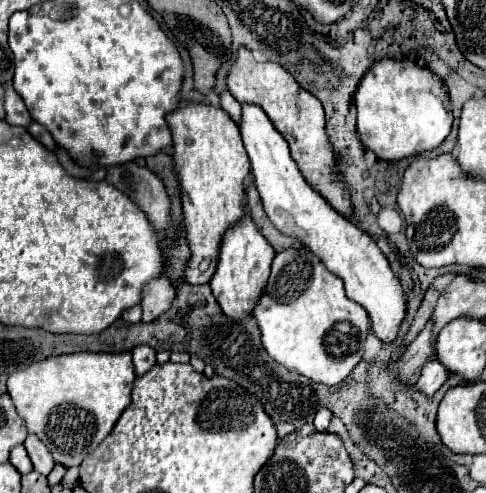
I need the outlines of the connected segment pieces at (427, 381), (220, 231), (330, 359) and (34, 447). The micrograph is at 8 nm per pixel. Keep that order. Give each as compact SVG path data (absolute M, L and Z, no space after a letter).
M432 359L432 361L424 363L422 373L418 377L418 383L416 383L416 389L422 395L432 397L444 385L446 379L448 379L448 371L444 371L444 367L436 359Z
M188 101L182 107L176 107L172 113L168 113L166 121L172 133L172 159L174 159L174 169L180 181L184 229L186 229L186 239L190 247L190 259L184 267L184 281L190 285L202 285L202 283L208 283L216 271L220 235L224 235L228 225L240 219L240 213L246 201L244 177L248 175L248 157L244 155L244 145L240 143L240 131L236 123L230 119L230 115L222 107Z
M300 245L274 257L270 279L252 315L260 327L262 347L276 363L324 385L344 381L360 363L370 331L368 313L346 297L342 279Z
M28 435L26 441L24 441L24 447L28 451L32 465L34 465L34 471L48 475L54 467L54 459L50 457L50 451L44 447L44 443L36 435Z

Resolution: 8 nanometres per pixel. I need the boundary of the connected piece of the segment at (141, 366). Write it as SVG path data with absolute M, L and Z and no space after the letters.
M134 347L132 361L136 375L144 375L156 365L156 353L152 353L152 347Z

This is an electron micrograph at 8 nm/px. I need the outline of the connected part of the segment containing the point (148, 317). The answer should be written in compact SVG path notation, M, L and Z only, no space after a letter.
M158 277L152 279L146 287L144 287L144 295L142 295L142 321L152 321L158 319L160 315L164 315L170 307L172 301L176 299L176 291L170 283L168 277Z

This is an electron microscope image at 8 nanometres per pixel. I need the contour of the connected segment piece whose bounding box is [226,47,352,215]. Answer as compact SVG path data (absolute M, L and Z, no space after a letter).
M246 47L238 49L236 59L226 75L226 85L228 85L228 91L240 103L256 103L264 109L268 119L288 141L292 159L296 161L304 179L312 187L316 187L338 213L350 215L352 205L342 181L338 181L338 175L336 175L336 159L332 153L332 145L328 143L328 137L326 137L322 103L312 93L302 89L280 63L272 63L272 61L260 63Z

